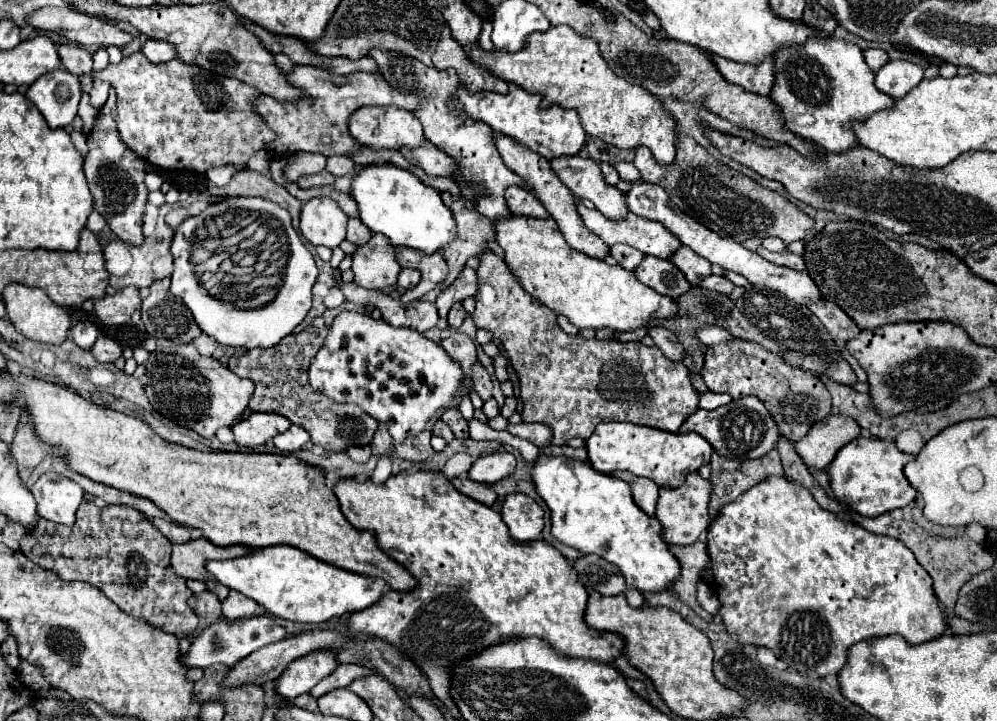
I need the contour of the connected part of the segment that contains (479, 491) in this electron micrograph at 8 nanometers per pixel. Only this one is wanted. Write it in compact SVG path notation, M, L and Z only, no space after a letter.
M452 479L452 485L454 485L460 493L464 493L464 495L468 495L468 497L472 497L474 501L480 501L480 503L484 503L484 505L492 505L494 499L496 499L496 493L494 493L488 485L476 483L476 481L472 481L472 479Z

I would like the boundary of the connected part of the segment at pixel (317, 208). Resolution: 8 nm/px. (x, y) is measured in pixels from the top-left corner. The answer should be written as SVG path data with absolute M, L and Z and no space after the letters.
M316 197L302 205L300 231L312 245L336 247L346 239L348 215L330 197Z

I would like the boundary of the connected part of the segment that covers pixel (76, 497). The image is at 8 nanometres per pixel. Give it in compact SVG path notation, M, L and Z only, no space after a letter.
M44 473L30 491L38 501L40 517L62 525L74 523L76 509L84 501L82 487L58 473Z

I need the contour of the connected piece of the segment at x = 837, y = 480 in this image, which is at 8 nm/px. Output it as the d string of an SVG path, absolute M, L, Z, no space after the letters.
M860 435L844 445L828 467L830 487L836 499L864 517L878 517L892 509L902 509L916 499L916 489L904 477L904 465L912 455L898 451L894 441L882 441Z

